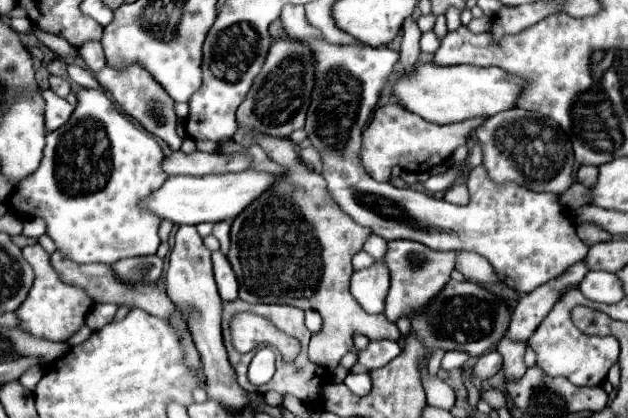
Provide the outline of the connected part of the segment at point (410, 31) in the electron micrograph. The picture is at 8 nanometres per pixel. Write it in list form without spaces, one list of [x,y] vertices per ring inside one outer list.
[[[409,16],[403,22],[403,40],[401,40],[401,64],[405,68],[405,72],[411,72],[417,64],[417,56],[419,56],[419,36],[421,30],[417,28],[417,22]]]

